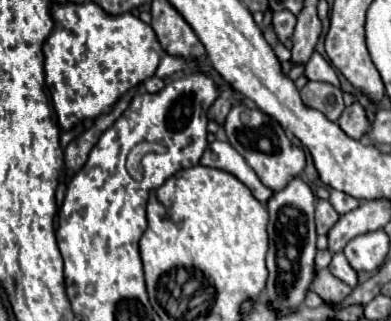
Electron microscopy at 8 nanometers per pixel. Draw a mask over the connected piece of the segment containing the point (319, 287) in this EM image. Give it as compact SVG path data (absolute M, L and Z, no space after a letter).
M321 269L313 277L313 287L311 287L323 301L333 301L339 303L343 301L353 289L347 283L341 283L341 279L333 277L329 269Z

